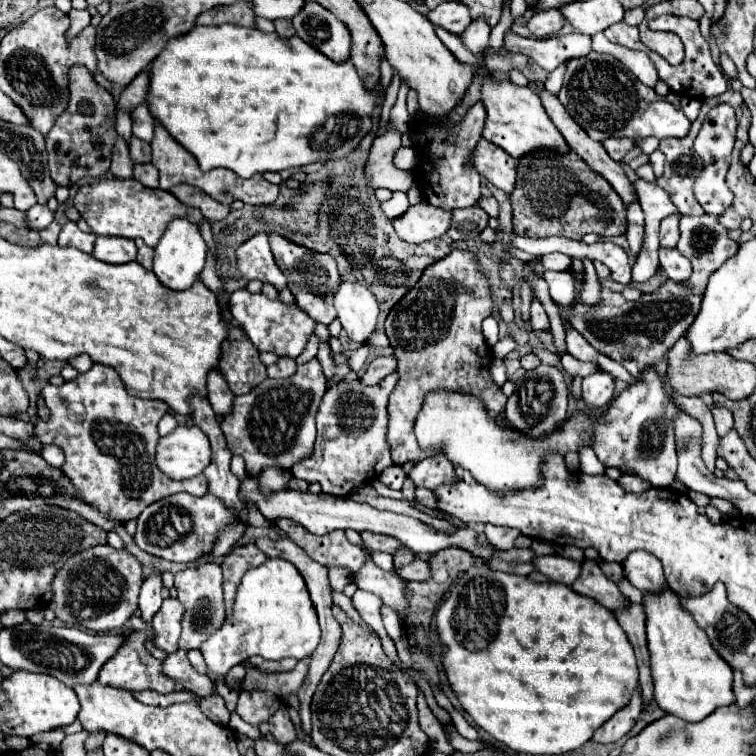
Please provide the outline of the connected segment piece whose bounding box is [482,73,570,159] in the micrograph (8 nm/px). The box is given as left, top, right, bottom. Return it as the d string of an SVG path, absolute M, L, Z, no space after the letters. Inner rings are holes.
M490 73L484 79L482 87L482 103L486 105L488 119L484 127L484 139L502 147L506 153L510 153L514 159L524 157L532 151L562 151L568 153L568 145L552 119L546 115L540 97L530 87L518 87L512 81L498 83Z

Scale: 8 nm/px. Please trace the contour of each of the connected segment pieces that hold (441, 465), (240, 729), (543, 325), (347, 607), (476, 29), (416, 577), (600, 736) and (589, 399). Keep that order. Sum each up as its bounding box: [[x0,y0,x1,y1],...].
[[408,455,454,489],[228,712,253,740],[530,297,550,333],[333,591,367,625],[460,19,490,57],[396,559,430,581],[592,691,642,743],[582,371,614,409]]

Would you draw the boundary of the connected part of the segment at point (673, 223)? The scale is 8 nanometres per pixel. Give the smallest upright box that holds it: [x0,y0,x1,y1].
[660,215,680,249]

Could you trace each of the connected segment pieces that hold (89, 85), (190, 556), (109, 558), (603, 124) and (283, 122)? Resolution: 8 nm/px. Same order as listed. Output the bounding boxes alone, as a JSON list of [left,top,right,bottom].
[[46,65,116,187],[134,493,238,563],[50,545,142,633],[558,51,690,141],[146,25,380,179]]

